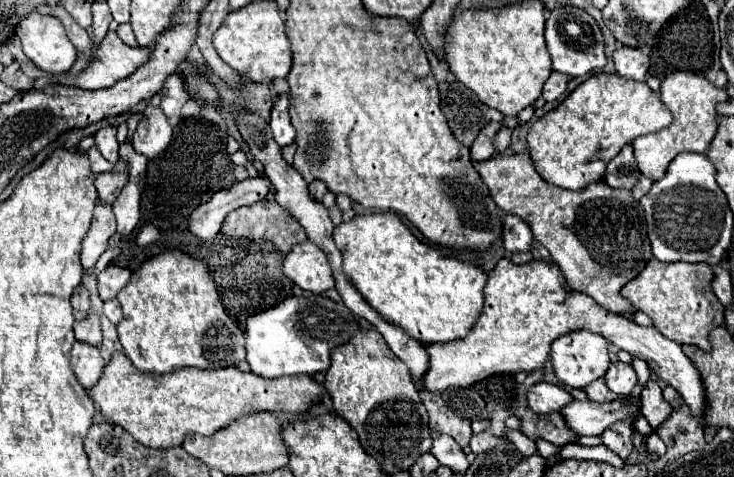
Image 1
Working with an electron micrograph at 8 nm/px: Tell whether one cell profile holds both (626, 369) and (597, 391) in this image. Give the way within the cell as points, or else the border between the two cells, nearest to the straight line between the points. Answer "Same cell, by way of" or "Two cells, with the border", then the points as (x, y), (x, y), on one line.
Two cells, with the border (604, 377), (606, 384), (609, 386), (609, 389), (612, 392), (614, 392), (614, 394), (617, 394), (622, 398)

